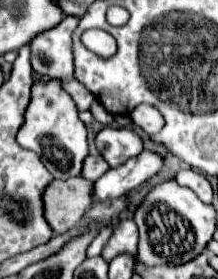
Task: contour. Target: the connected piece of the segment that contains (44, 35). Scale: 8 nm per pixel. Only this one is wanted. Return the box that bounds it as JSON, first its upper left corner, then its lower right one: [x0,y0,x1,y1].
[29,16,79,78]

